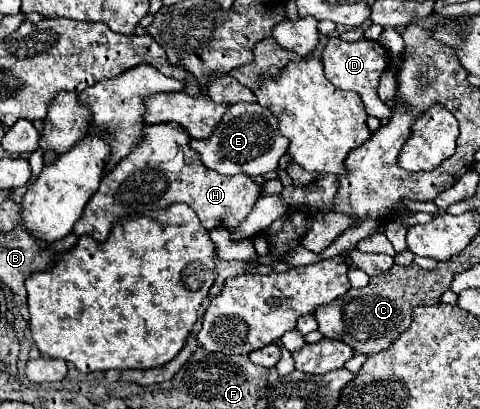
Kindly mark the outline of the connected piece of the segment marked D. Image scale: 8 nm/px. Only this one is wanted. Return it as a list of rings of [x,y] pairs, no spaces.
[[[331,37],[327,41],[325,51],[323,51],[325,77],[339,89],[355,91],[361,97],[361,101],[365,105],[365,111],[373,117],[379,117],[379,119],[391,117],[391,109],[377,97],[379,77],[387,69],[387,65],[389,65],[389,53],[377,41],[369,41],[369,39],[343,41],[339,37]]]

